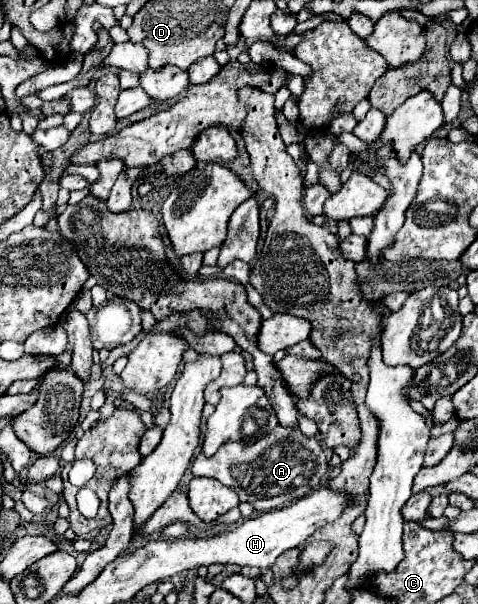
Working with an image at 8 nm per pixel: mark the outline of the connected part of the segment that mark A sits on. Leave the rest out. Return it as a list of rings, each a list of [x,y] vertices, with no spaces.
[[[277,426],[275,432],[253,444],[223,444],[211,458],[199,454],[191,472],[193,476],[217,478],[221,484],[229,486],[241,502],[249,502],[257,512],[269,512],[287,506],[317,488],[327,472],[327,456],[319,440],[307,438],[295,428]]]

